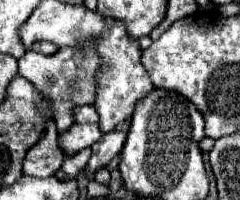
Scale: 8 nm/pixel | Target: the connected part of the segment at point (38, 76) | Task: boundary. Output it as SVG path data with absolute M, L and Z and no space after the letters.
M93 43L85 47L68 47L59 49L54 55L41 55L29 49L19 59L19 75L25 77L53 107L53 119L57 123L57 131L63 133L73 125L73 107L77 105L93 105L97 83L93 83L93 75L97 75L97 67L101 59L97 59L97 51Z

